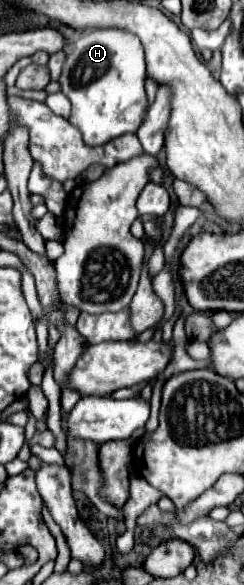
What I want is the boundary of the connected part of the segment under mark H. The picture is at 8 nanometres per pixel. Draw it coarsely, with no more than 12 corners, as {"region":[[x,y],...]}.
{"region":[[82,33],[60,85],[84,143],[138,131],[144,47]]}

